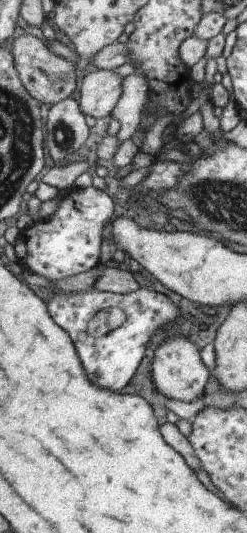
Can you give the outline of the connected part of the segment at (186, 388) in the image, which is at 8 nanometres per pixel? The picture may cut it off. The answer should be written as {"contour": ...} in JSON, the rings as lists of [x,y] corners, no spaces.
{"contour":[[[179,336],[170,337],[155,350],[151,364],[151,375],[153,376],[154,388],[161,394],[162,398],[192,402],[206,392],[208,386],[206,381],[210,370],[202,364],[198,353],[199,350],[191,341]]]}

